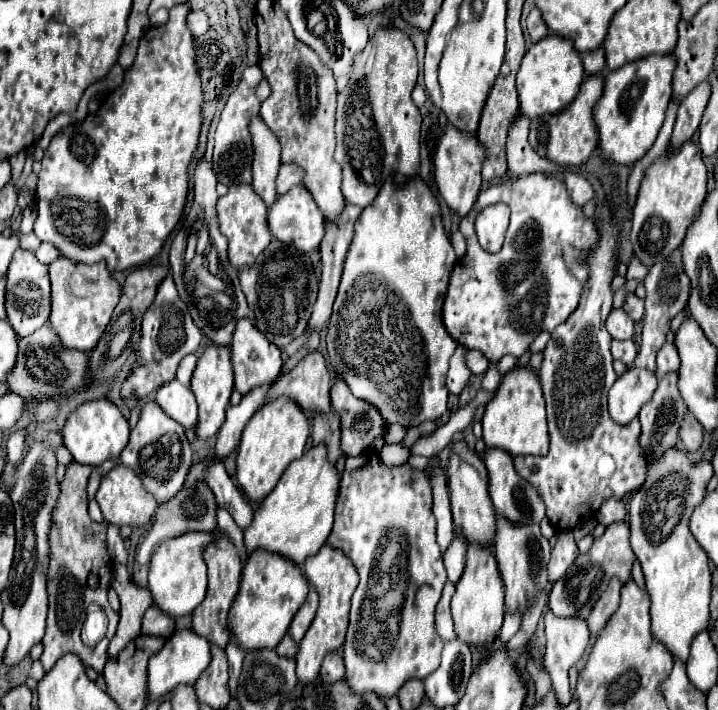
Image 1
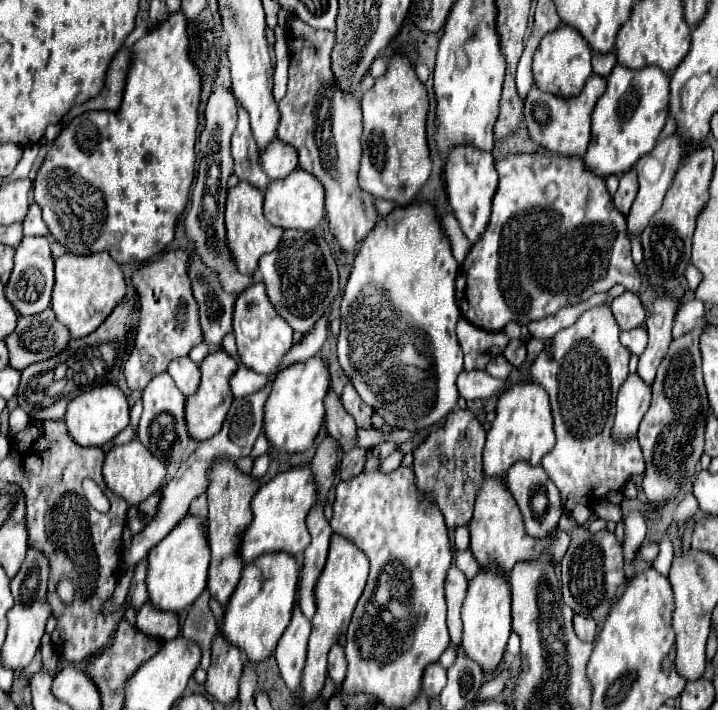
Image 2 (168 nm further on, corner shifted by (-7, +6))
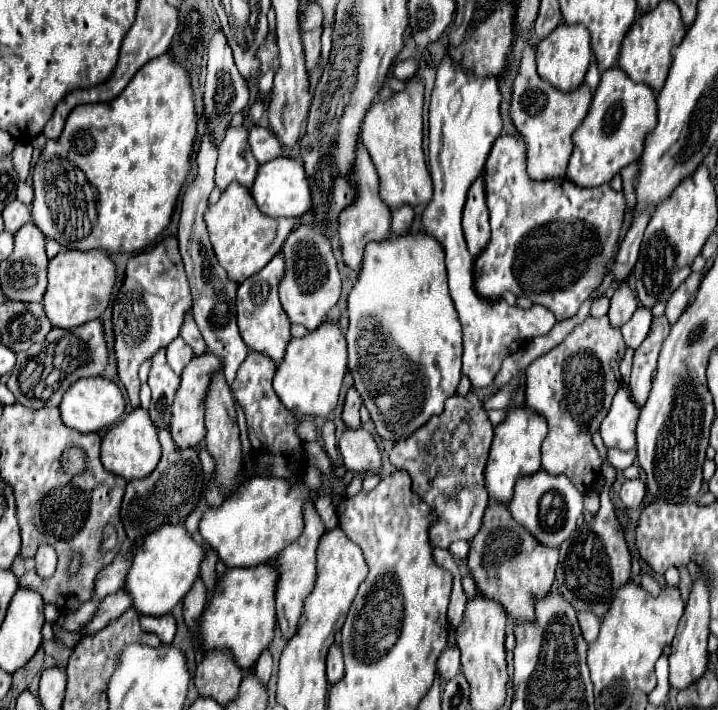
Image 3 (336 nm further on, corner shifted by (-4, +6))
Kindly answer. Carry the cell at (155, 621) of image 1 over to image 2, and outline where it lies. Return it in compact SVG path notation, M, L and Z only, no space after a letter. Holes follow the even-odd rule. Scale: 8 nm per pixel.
M151 602L143 604L137 612L137 628L159 640L173 640L179 636L179 616L175 612L159 612Z

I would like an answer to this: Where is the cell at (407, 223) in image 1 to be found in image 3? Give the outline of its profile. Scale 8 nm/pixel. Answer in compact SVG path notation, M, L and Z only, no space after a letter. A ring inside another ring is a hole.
M404 234L394 240L368 244L362 272L348 296L348 316L348 368L354 376L354 388L370 410L376 432L384 440L404 440L444 410L446 398L456 394L462 375L462 326L448 296L444 250L440 244L426 234Z

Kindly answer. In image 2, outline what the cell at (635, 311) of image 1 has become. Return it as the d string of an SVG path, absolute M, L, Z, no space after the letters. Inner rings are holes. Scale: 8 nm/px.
M541 148L541 152L535 152L535 154L507 154L505 158L495 162L495 168L499 172L499 186L497 186L497 192L495 192L495 198L493 198L491 220L489 220L487 230L483 232L483 236L471 246L469 254L461 262L459 272L457 272L457 280L455 280L455 298L457 298L457 306L459 306L459 312L461 312L463 318L471 320L471 324L475 324L477 328L483 328L487 332L501 332L511 320L517 320L521 326L527 326L529 322L547 318L547 316L559 312L565 306L585 302L597 292L607 292L615 284L623 284L629 292L639 294L639 290L643 286L643 278L637 272L635 262L631 260L631 246L629 246L625 218L613 206L611 196L609 196L609 192L605 188L605 180L591 174L581 158L565 158L565 156L549 154L547 150Z

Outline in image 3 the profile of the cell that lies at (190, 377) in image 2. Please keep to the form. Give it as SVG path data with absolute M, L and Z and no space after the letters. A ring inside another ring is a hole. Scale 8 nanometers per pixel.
M178 336L176 340L172 340L172 344L168 344L168 364L174 368L174 372L182 372L182 368L192 360L192 348L188 344L184 344L184 340Z

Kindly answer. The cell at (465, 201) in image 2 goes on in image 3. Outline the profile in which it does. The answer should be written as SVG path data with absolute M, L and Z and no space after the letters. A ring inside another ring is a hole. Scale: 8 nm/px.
M482 176L468 190L462 228L464 228L464 236L468 242L468 250L476 258L490 240L490 222L488 222L488 208L486 208Z

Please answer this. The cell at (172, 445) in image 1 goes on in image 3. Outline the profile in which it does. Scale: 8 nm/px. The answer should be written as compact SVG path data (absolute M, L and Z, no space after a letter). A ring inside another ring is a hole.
M162 348L152 358L152 370L148 374L148 384L152 388L152 404L150 404L150 418L156 428L170 426L170 406L180 384L180 376L172 372L166 362L166 350Z

